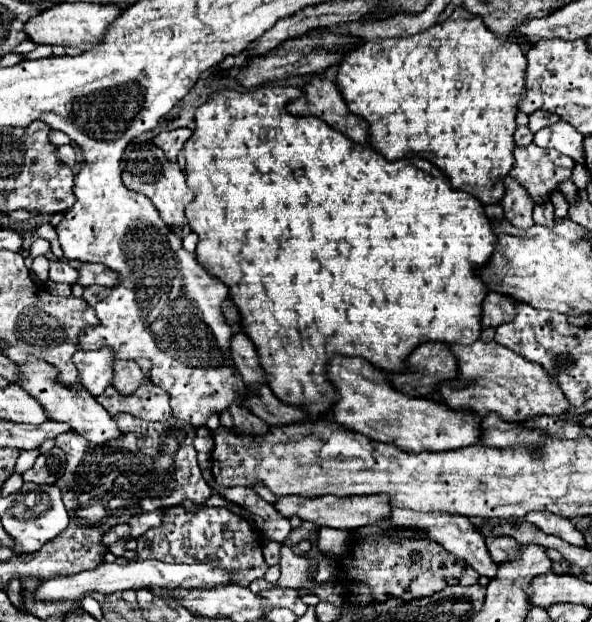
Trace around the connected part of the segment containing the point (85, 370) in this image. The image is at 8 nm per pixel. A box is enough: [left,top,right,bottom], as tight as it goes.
[73,347,115,395]

